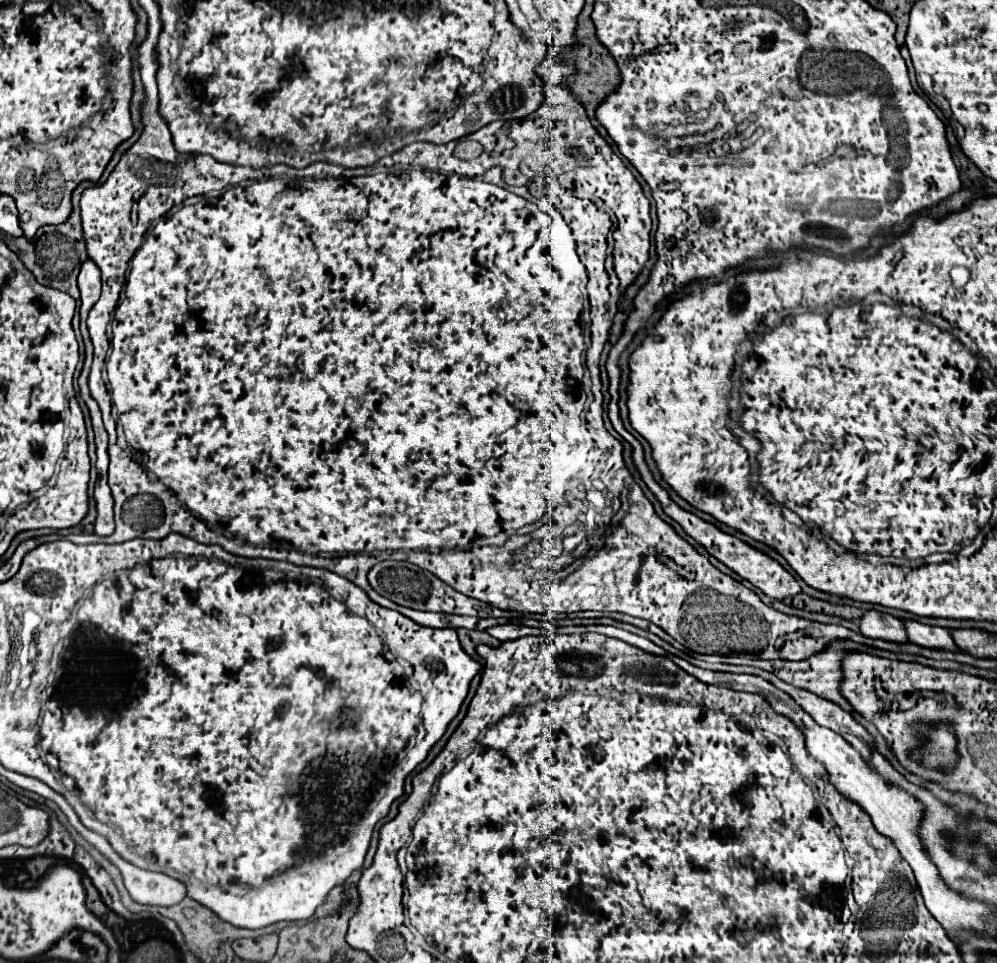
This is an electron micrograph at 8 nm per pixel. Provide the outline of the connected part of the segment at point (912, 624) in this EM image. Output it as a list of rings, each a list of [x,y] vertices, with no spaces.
[[[901,619],[901,623],[907,631],[907,637],[913,643],[919,643],[925,647],[941,647],[941,649],[949,649],[949,651],[957,649],[953,643],[953,637],[943,627],[933,627],[933,625],[921,623],[917,619]]]

